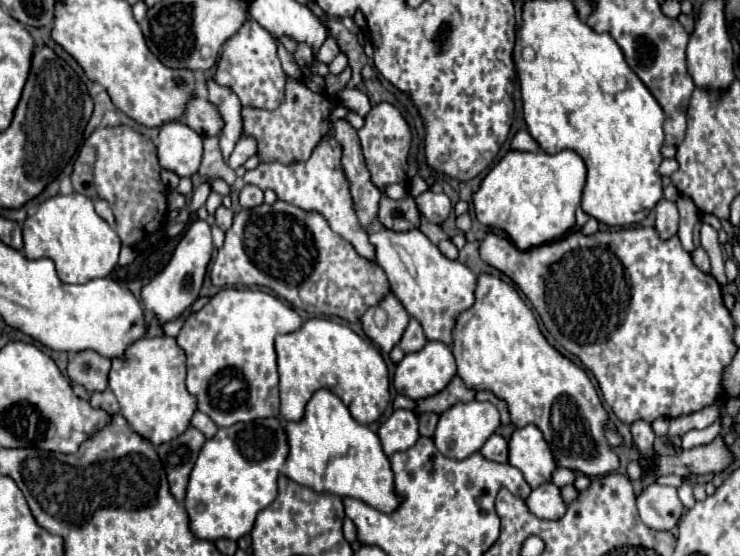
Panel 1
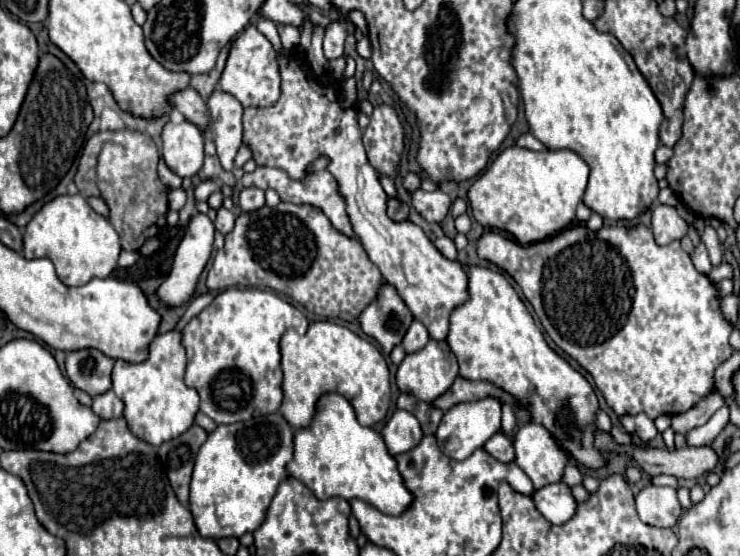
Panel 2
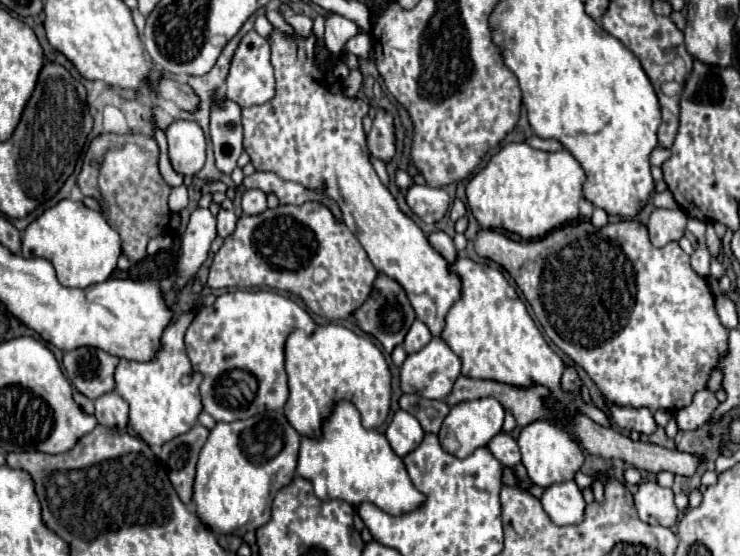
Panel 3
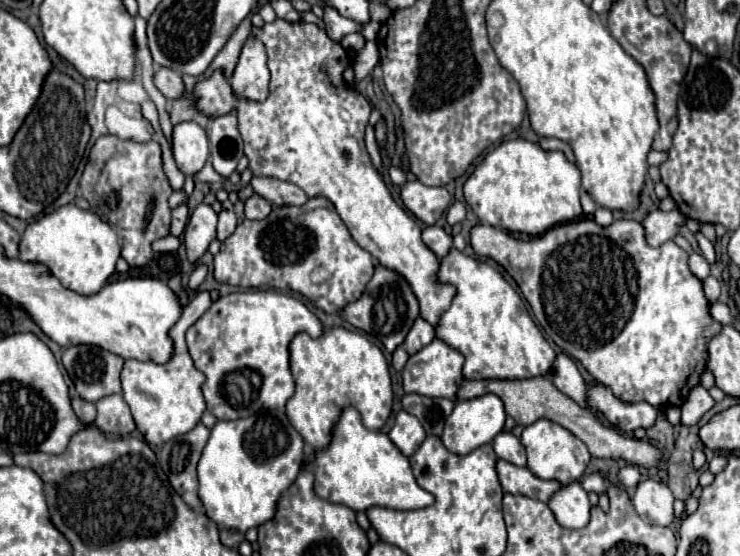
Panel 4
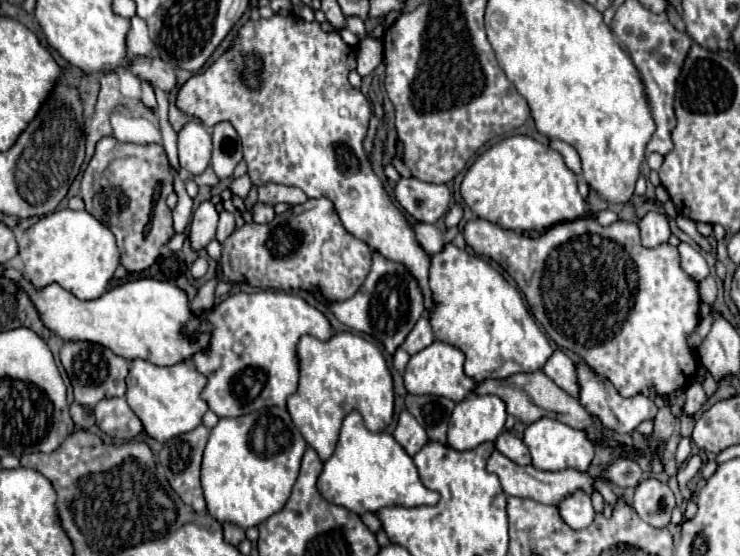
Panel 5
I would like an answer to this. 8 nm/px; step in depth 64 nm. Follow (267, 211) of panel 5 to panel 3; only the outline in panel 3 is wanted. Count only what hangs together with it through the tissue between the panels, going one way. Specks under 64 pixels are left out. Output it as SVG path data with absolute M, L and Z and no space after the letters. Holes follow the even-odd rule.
M246 190L246 194L242 196L242 210L246 216L256 216L268 210L266 204L266 194L260 190Z

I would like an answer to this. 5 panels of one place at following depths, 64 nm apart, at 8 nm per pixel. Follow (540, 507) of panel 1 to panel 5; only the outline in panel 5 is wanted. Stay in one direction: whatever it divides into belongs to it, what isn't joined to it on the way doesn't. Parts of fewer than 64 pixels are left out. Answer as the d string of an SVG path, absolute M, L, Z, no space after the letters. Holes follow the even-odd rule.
M576 492L572 496L566 496L558 504L558 508L560 508L560 514L564 516L564 522L574 530L588 528L596 518L596 512L592 508L592 500L586 492Z

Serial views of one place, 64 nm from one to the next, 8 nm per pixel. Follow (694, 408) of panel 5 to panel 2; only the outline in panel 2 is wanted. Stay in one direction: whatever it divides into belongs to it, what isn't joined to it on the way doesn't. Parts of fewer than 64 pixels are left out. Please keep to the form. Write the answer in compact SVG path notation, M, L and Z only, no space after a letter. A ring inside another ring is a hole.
M714 390L708 396L704 396L698 404L694 404L690 410L682 412L682 414L674 414L672 416L672 428L676 432L688 434L692 428L698 428L702 424L708 422L708 418L724 404L724 398Z

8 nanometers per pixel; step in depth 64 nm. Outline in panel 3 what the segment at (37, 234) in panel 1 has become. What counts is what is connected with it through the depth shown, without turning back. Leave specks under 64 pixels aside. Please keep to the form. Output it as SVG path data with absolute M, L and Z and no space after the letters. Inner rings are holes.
M66 198L28 224L22 234L20 254L24 258L46 258L54 266L60 284L68 288L88 288L110 278L122 252L120 244L118 232L110 228L100 212Z

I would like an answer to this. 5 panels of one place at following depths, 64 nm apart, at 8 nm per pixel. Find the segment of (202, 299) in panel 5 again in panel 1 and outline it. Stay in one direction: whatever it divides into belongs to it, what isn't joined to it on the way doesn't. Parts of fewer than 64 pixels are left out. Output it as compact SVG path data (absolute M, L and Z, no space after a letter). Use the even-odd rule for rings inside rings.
M172 336L144 338L128 348L126 358L114 358L108 388L120 402L120 412L130 428L154 446L180 436L196 412L196 398L186 390L186 356Z

